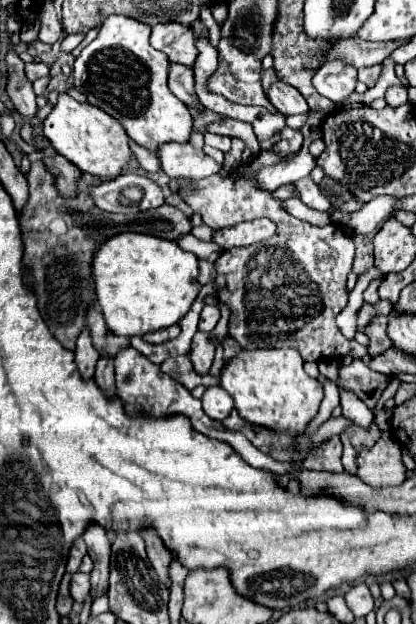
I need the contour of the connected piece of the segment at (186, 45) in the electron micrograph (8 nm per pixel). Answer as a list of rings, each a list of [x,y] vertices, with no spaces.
[[[162,23],[152,27],[150,43],[154,49],[166,53],[172,63],[182,63],[186,67],[194,67],[198,49],[194,41],[194,33],[190,33],[190,27],[186,25],[174,25],[174,23]]]

